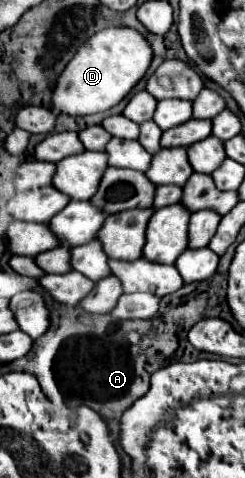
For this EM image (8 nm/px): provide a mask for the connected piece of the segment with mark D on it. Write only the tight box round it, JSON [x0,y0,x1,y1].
[51,27,153,115]

